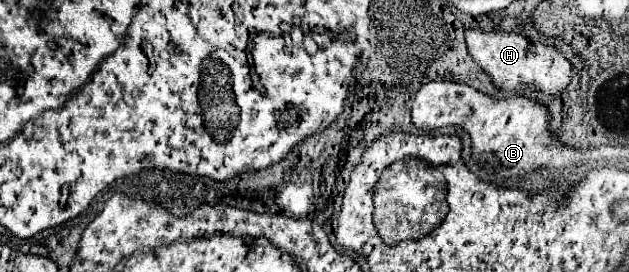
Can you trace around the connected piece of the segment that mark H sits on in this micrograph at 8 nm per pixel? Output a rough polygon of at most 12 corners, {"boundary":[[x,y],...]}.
{"boundary":[[466,28],[474,62],[502,90],[558,94],[572,66],[554,46]]}

